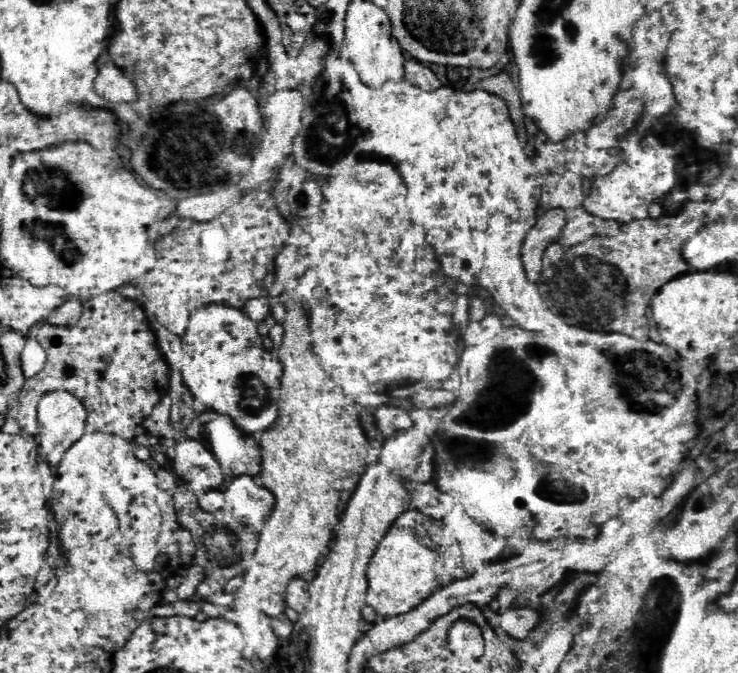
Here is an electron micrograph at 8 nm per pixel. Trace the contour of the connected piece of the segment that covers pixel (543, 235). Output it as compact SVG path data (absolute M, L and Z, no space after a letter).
M559 208L547 210L525 236L521 256L523 256L525 274L531 282L537 282L541 278L543 252L551 242L557 240L563 226L565 226L565 212Z

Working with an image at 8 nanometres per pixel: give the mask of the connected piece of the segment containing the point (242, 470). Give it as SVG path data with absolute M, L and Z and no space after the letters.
M207 412L203 418L211 442L231 458L231 474L257 474L261 464L257 442L251 438L249 446L243 432L223 414Z

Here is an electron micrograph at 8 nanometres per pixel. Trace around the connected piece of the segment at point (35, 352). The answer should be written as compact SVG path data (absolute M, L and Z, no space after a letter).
M29 338L25 344L25 350L21 354L21 368L25 376L33 376L37 374L45 364L45 350L41 348L41 344L35 338Z

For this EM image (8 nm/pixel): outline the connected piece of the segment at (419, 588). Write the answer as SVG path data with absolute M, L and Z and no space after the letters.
M405 510L381 536L377 550L367 564L369 588L365 604L371 606L381 618L411 612L437 588L447 586L459 578L467 578L469 572L465 570L463 562L465 558L459 554L455 538L443 522L429 518L419 510Z

